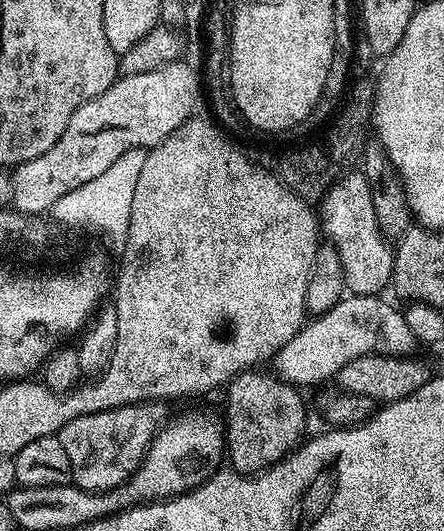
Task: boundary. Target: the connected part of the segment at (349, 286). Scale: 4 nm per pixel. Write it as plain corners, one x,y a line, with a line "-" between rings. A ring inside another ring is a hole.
351,172
342,175
334,186
326,194
320,204
320,226
325,237
334,242
340,252
340,262
344,264
344,280
346,289
350,294
373,294
375,296
383,293
382,289
391,285
394,277
394,251
395,247
390,246
387,235
383,233
381,224
377,220
376,208
372,204
372,188
368,180
360,172

